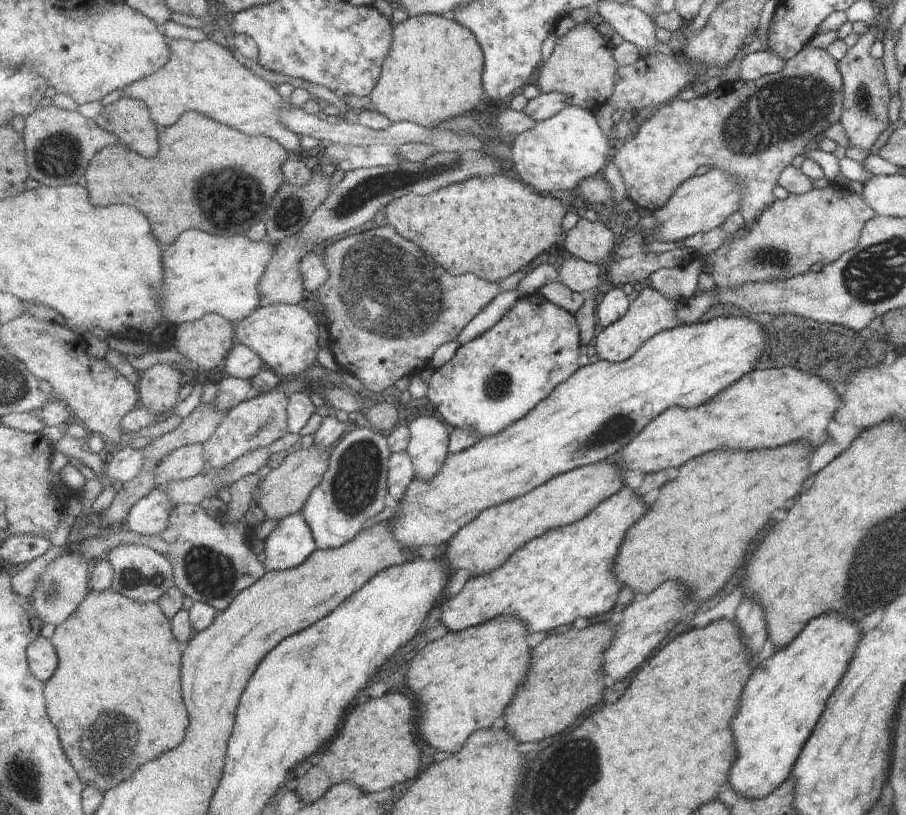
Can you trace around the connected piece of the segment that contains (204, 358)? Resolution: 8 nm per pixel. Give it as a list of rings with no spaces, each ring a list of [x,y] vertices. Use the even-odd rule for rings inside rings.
[[[206,314],[197,321],[183,322],[175,328],[173,346],[196,364],[199,371],[224,365],[237,343],[235,324],[224,315]]]

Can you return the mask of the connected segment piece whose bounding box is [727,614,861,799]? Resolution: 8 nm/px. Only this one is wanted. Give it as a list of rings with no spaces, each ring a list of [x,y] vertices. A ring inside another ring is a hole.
[[[821,614],[808,621],[788,645],[775,652],[773,656],[762,660],[753,669],[752,676],[744,686],[738,713],[731,722],[732,732],[736,738],[737,757],[729,773],[727,785],[737,790],[737,794],[741,794],[743,798],[763,798],[788,778],[793,762],[801,752],[801,746],[807,742],[811,730],[825,708],[827,698],[843,678],[853,656],[852,652],[857,650],[859,640],[861,636],[855,624],[849,622],[849,618],[841,618],[837,614]]]

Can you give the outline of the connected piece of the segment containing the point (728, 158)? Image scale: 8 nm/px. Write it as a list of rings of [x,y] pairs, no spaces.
[[[804,44],[802,49],[793,58],[785,60],[783,68],[776,73],[758,77],[755,80],[737,80],[732,83],[720,83],[720,85],[713,91],[707,92],[700,97],[695,97],[693,99],[672,99],[669,103],[666,103],[663,107],[659,108],[650,119],[647,119],[642,123],[635,136],[629,138],[629,140],[627,140],[627,142],[625,142],[612,157],[615,166],[617,166],[619,172],[624,178],[629,198],[641,209],[660,209],[661,206],[665,206],[665,204],[673,198],[673,194],[677,192],[677,189],[679,189],[684,182],[693,178],[693,174],[695,174],[697,168],[705,166],[705,168],[709,168],[709,170],[721,170],[723,174],[729,174],[729,176],[735,178],[737,188],[739,188],[741,193],[741,208],[737,210],[737,212],[741,214],[744,222],[741,230],[751,228],[751,226],[755,224],[755,220],[757,220],[757,214],[761,214],[761,212],[763,212],[763,210],[774,201],[771,190],[775,188],[777,177],[781,174],[781,171],[791,164],[791,160],[793,160],[795,156],[803,154],[803,148],[805,148],[805,146],[811,146],[819,134],[823,136],[823,130],[825,130],[827,126],[831,126],[831,124],[838,122],[839,114],[841,114],[842,94],[841,75],[839,74],[839,69],[836,64],[837,61],[834,61],[824,49],[815,48],[815,46],[811,46],[811,44]]]

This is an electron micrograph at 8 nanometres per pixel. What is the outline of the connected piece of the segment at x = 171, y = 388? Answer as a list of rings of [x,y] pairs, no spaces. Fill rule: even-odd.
[[[173,363],[154,364],[140,373],[137,382],[143,407],[158,418],[168,418],[173,407],[181,402],[179,388],[183,383],[181,370]]]

